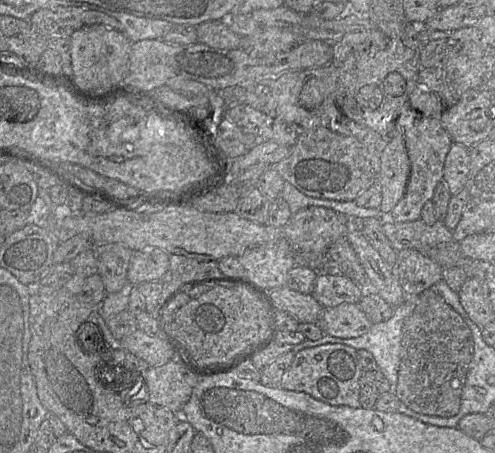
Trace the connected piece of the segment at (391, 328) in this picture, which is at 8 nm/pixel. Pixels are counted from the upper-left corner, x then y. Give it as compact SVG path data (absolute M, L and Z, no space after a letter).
M407 296L407 299L404 301L404 303L394 308L391 318L383 322L373 323L367 333L357 338L338 338L324 334L318 340L305 339L302 343L294 345L291 351L297 353L304 348L316 347L327 343L344 344L356 350L365 349L372 354L375 359L377 369L380 370L388 380L391 386L390 392L395 392L401 356L402 327L405 319L409 317L415 309L417 305L417 299L418 296Z

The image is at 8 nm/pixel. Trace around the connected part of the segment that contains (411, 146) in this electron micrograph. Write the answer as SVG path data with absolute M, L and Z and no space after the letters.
M417 86L409 97L408 105L403 108L395 122L395 135L401 135L404 140L410 160L410 176L404 196L389 215L383 217L394 222L420 219L424 204L432 200L436 186L443 180L445 159L453 143L440 121L445 109L437 93Z

